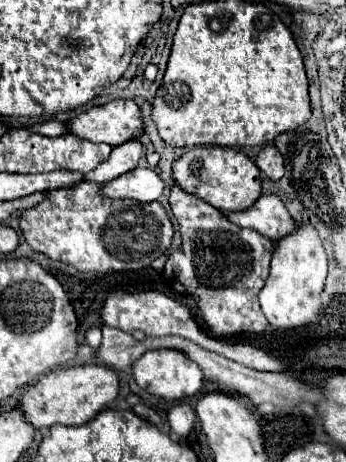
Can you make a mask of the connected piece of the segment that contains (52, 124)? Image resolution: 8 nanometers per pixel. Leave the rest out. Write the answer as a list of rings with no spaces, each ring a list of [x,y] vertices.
[[[47,120],[43,124],[35,124],[35,126],[31,126],[31,130],[47,134],[47,136],[59,136],[59,134],[67,134],[69,132],[69,128],[63,122],[57,122],[57,120]]]

